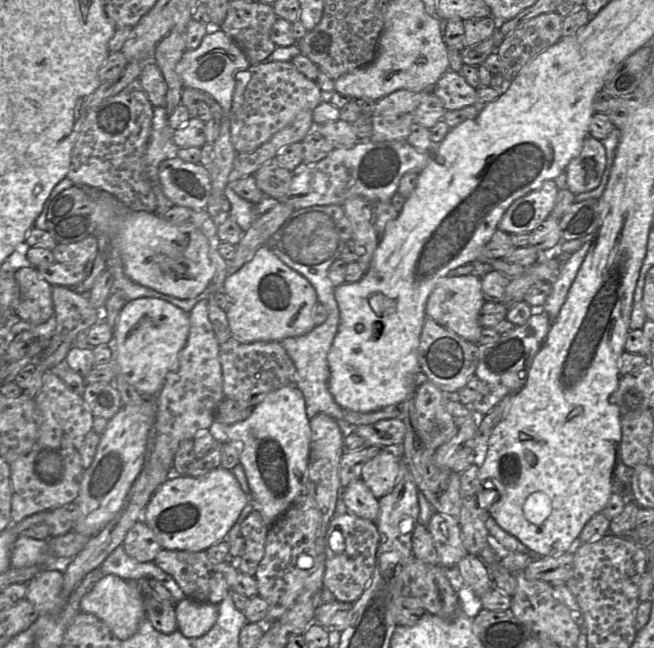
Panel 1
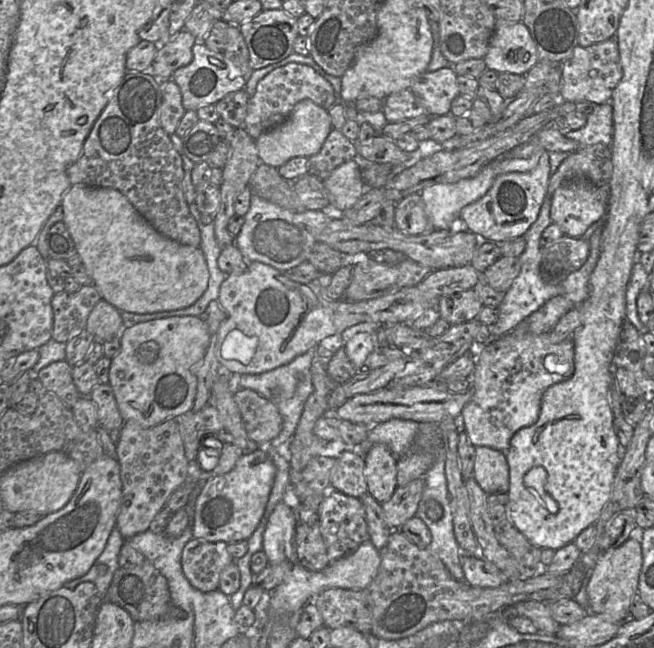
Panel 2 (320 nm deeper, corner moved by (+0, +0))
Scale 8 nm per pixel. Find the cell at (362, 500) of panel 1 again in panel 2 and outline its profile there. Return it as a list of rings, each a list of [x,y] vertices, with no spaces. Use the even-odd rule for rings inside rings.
[[[352,449],[342,451],[337,455],[331,471],[332,489],[348,496],[362,498],[368,493],[364,468],[364,454]]]

